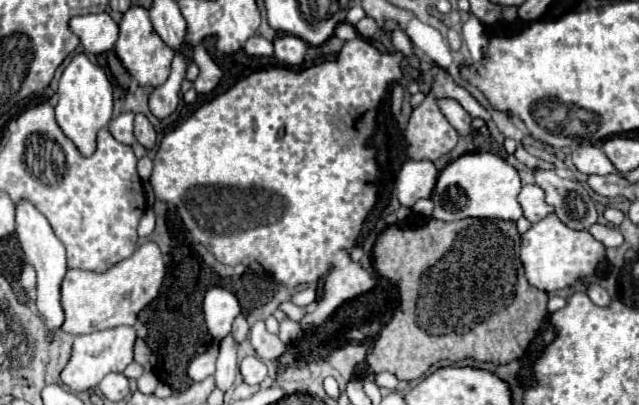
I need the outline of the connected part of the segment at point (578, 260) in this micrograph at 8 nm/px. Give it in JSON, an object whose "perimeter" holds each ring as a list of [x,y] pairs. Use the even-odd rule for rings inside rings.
{"perimeter":[[[551,213],[539,223],[533,223],[527,233],[521,235],[521,261],[527,281],[541,291],[559,291],[575,287],[591,277],[597,265],[605,259],[605,245],[587,231],[573,231],[561,219]]]}

